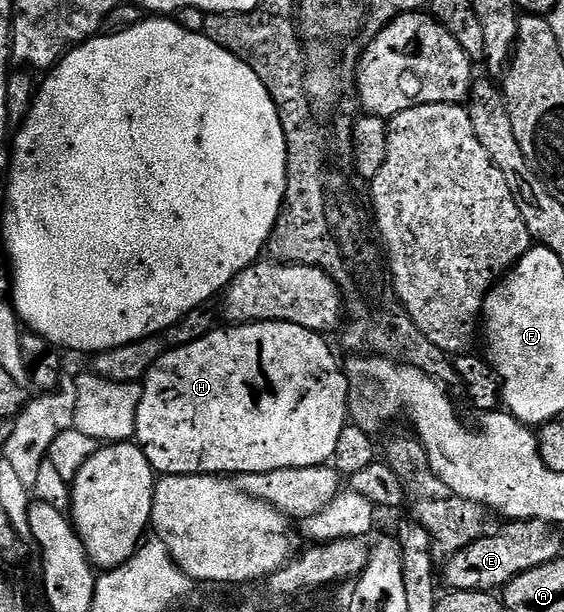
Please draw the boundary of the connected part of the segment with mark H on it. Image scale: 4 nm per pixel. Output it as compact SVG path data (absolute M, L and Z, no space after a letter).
M261 322L260 324L237 324L234 326L219 326L210 332L205 338L201 338L192 344L186 344L180 348L171 348L164 351L159 361L152 366L149 374L141 381L141 391L139 393L139 405L137 406L137 426L135 427L135 440L140 448L142 448L145 458L149 458L151 467L156 473L164 476L223 476L235 478L244 472L268 472L269 470L285 470L286 468L300 468L301 466L317 466L318 464L328 463L334 457L337 450L337 437L341 434L341 430L349 422L349 409L347 407L347 373L344 365L339 364L337 357L331 353L331 348L326 344L324 337L313 330L305 330L305 326L297 326L289 322Z

